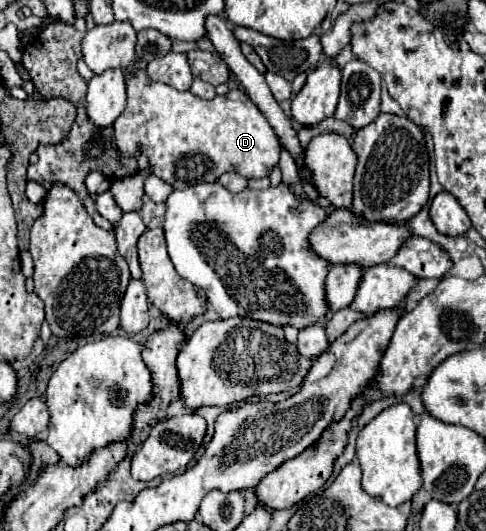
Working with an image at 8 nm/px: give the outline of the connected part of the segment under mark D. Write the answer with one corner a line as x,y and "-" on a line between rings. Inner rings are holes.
136,69
134,75
126,79
126,93
128,105
114,123
116,147
124,157
140,157
144,153
148,157
152,175
160,177
174,189
192,187
196,183
214,183
228,171
236,171
246,179
266,177
278,163
280,141
276,139
276,133
272,131
268,119
264,119
262,111
240,89
234,89
224,97
216,95
214,99
206,101
190,91
176,91
174,87
152,81
144,69

